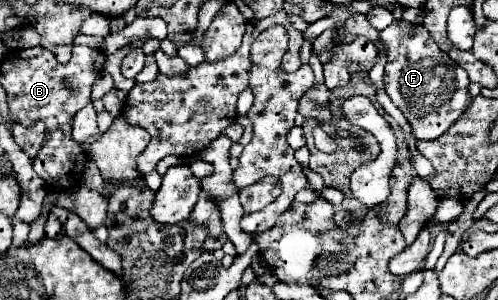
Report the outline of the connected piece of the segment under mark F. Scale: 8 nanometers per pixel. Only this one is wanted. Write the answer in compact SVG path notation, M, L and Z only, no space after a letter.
M396 20L388 28L382 30L384 36L384 46L388 50L386 56L386 74L384 74L384 88L392 102L402 110L406 120L412 126L412 134L418 140L434 140L440 134L444 134L460 116L462 112L470 106L470 92L468 92L468 74L464 68L460 68L446 52L438 48L438 44L426 34L426 28L422 24L410 24L406 20Z

